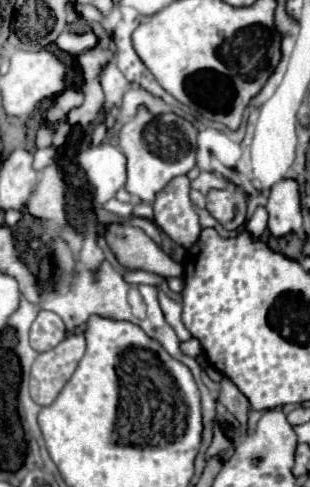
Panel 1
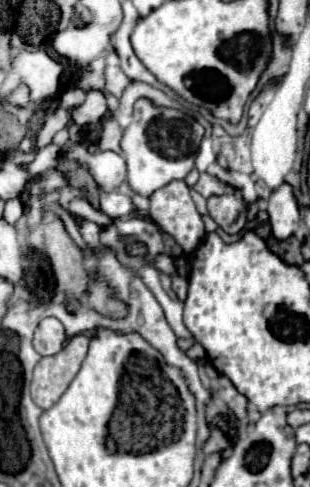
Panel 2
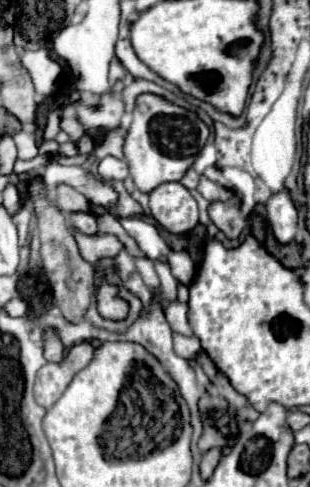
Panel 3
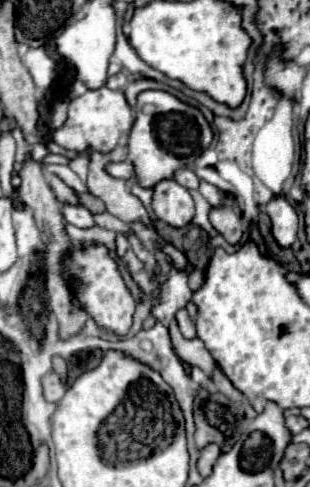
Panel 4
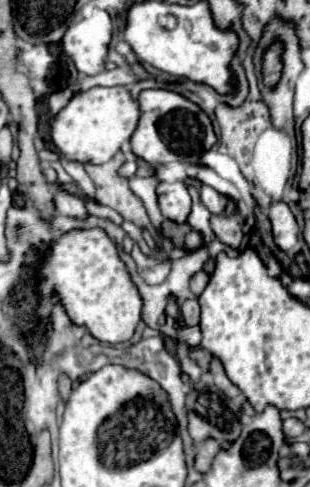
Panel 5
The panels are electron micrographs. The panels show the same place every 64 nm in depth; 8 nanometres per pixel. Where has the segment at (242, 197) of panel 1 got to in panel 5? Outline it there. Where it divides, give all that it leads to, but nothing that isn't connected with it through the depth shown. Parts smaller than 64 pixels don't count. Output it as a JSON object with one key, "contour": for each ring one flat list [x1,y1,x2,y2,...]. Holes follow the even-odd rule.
{"contour":[[212,214,210,224,212,224,214,234,216,234,224,244,228,244,228,246,232,246,232,248,238,248,238,246,240,246,244,232,242,232,242,228,240,228,240,224,236,222,234,216,230,216,230,214]]}

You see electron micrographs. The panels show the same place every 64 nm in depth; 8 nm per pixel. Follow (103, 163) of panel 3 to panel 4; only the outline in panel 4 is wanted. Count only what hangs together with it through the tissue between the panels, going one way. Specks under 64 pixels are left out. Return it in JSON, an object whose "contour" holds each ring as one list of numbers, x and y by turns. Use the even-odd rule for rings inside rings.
{"contour":[[108,162,108,164,104,166,104,170,106,170,110,176,122,178,122,180,128,180,128,178,132,176,132,172,134,172,134,168,132,168,130,162]]}

